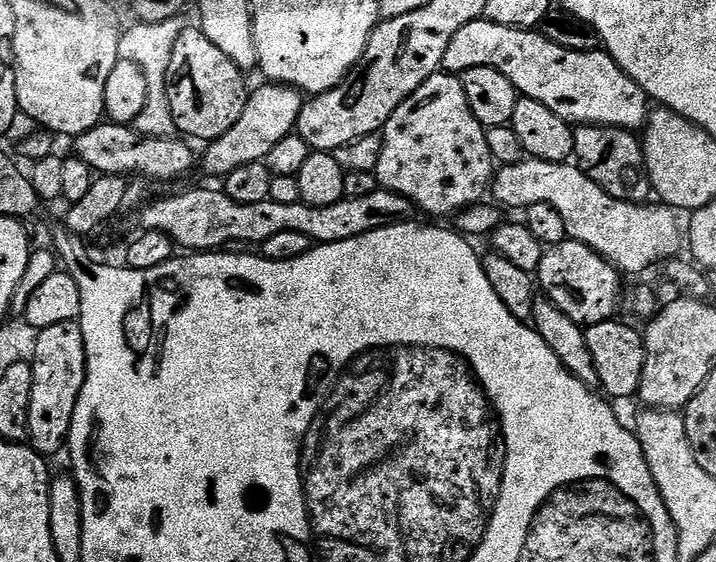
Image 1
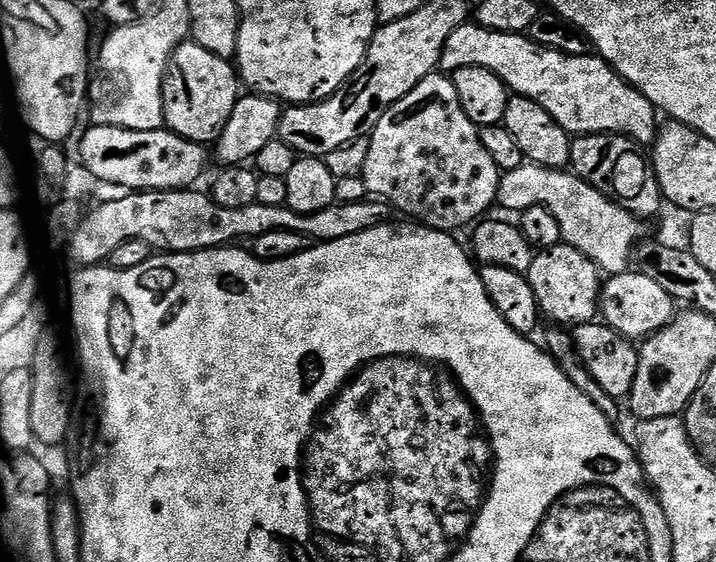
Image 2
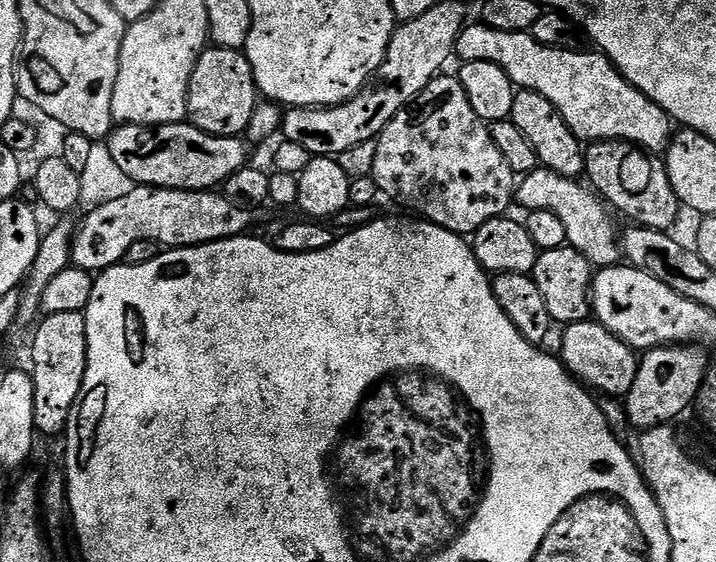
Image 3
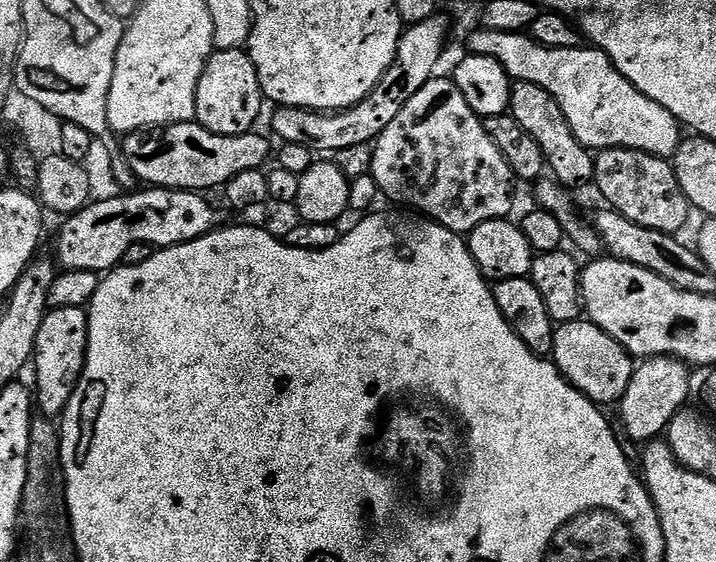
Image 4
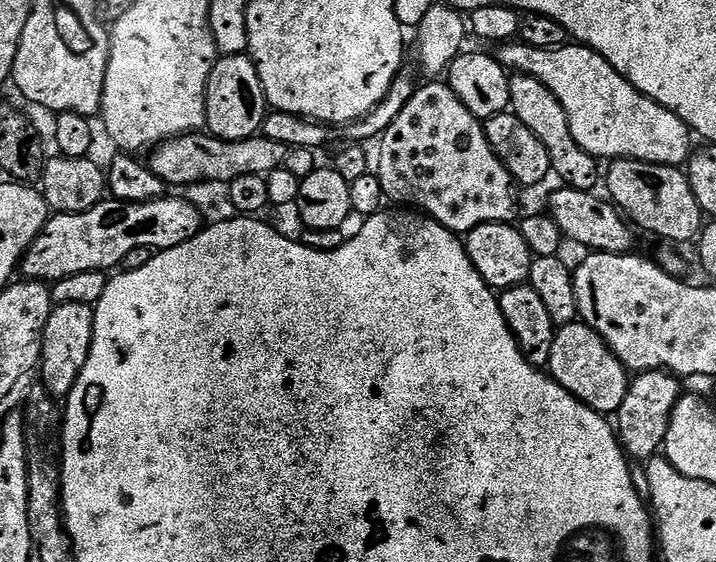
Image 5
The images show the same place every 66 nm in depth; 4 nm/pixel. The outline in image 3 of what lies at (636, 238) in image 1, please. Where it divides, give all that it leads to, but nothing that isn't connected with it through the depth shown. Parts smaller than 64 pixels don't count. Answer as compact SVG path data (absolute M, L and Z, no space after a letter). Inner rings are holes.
M541 166L527 173L517 183L514 200L528 212L549 211L556 214L565 227L567 243L571 247L577 248L594 266L613 267L622 256L621 237L618 235L618 230L616 232L615 222L612 221L613 213L595 191L589 190L580 183L579 179L559 176L556 172Z

